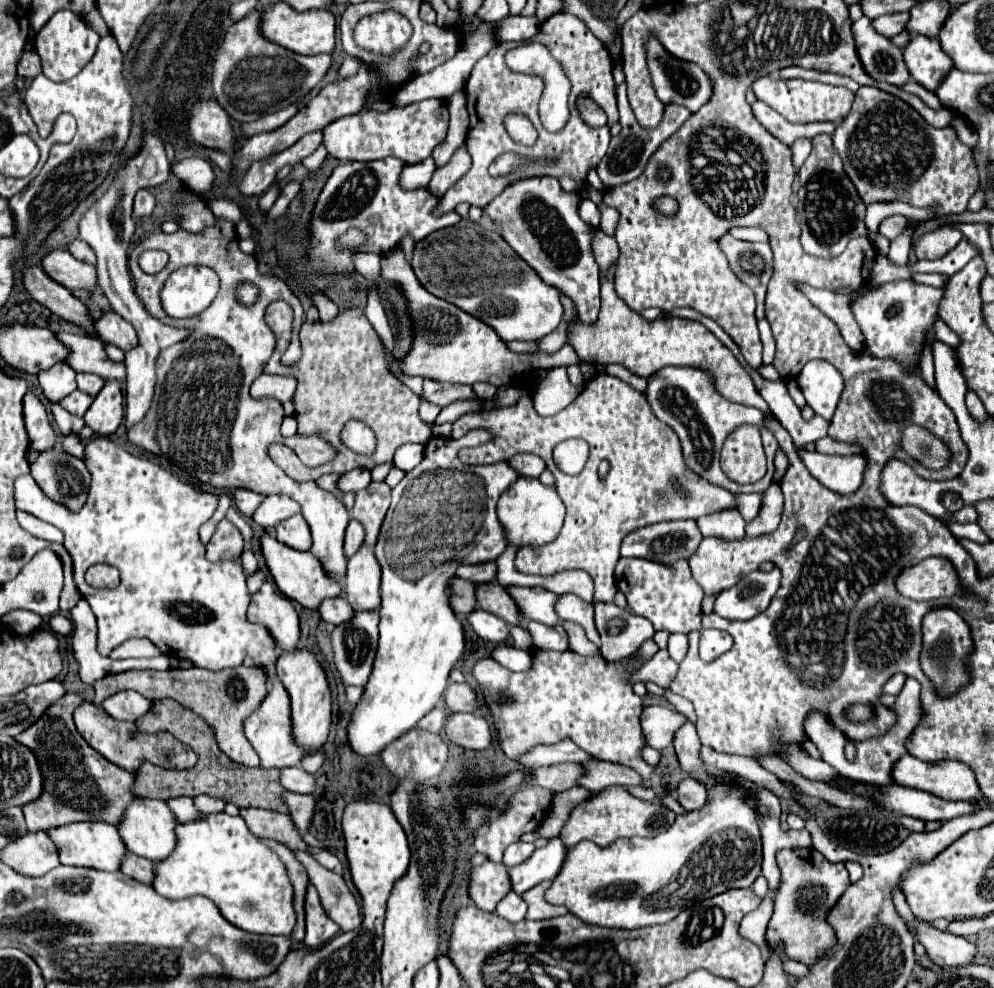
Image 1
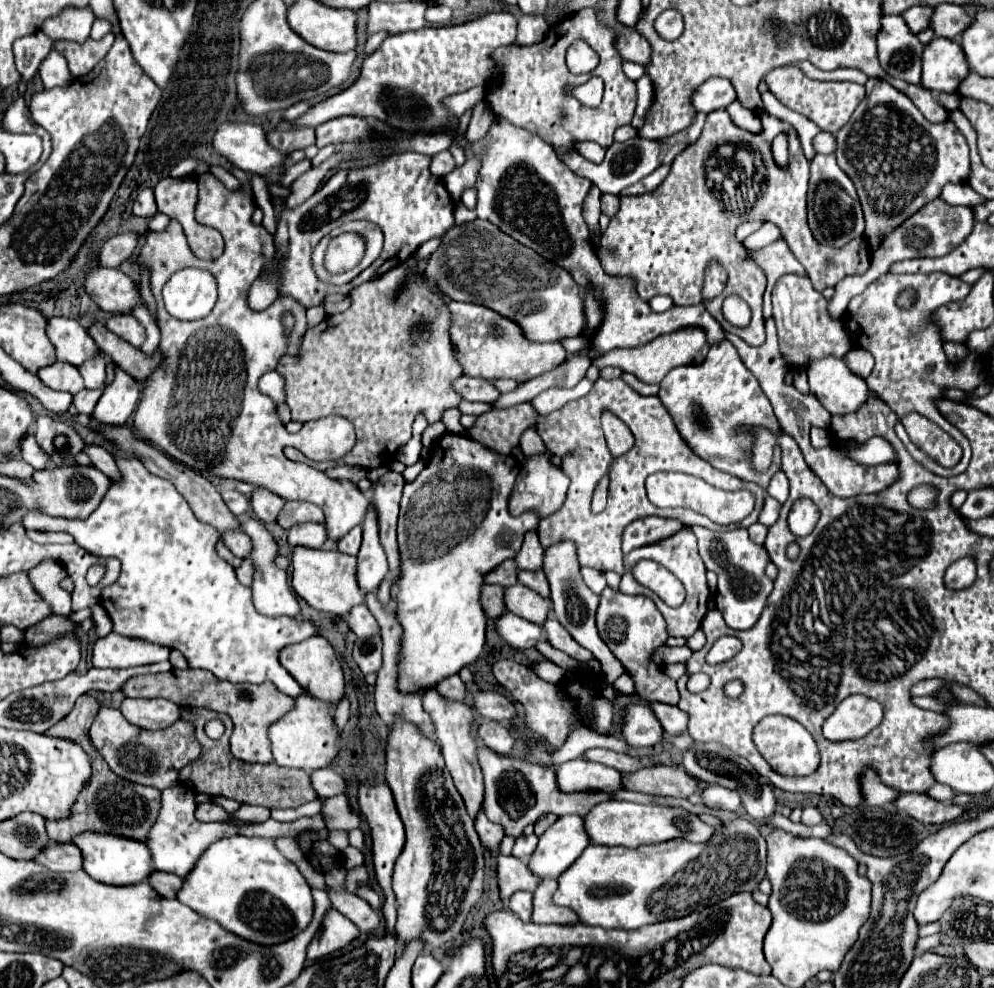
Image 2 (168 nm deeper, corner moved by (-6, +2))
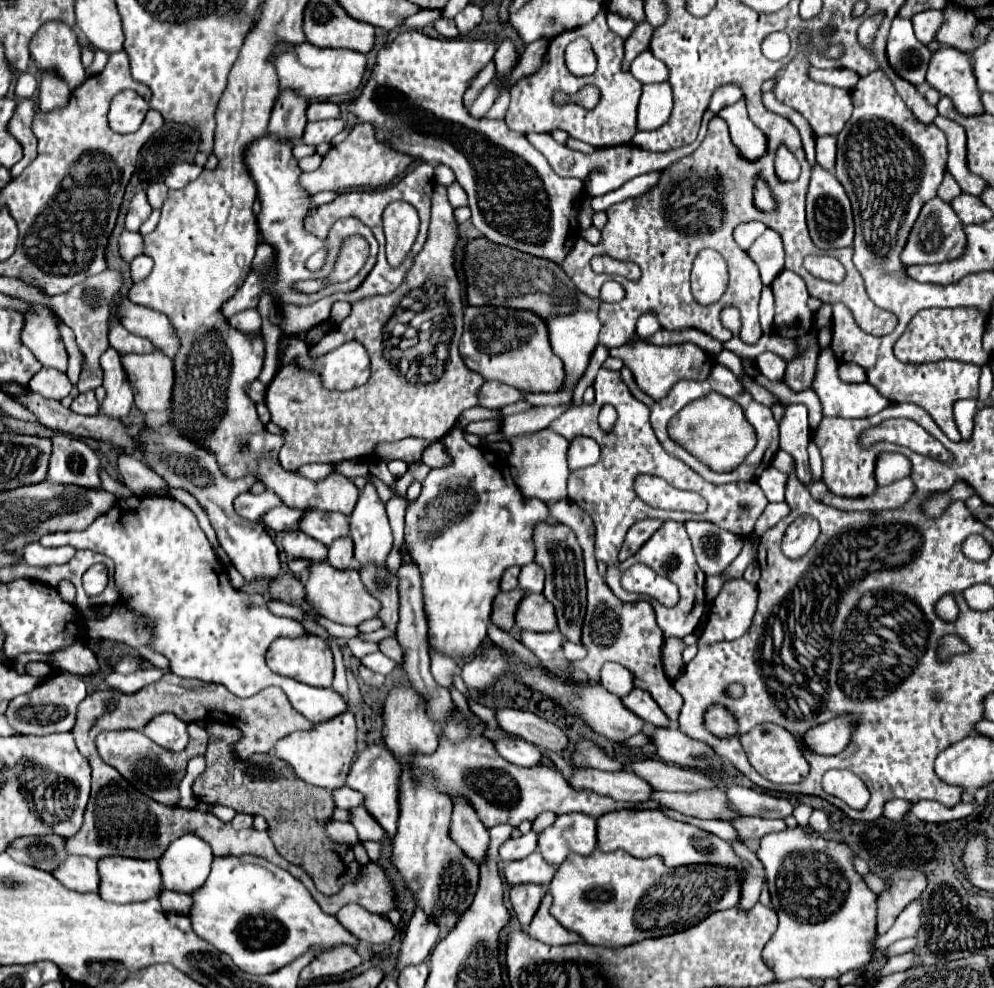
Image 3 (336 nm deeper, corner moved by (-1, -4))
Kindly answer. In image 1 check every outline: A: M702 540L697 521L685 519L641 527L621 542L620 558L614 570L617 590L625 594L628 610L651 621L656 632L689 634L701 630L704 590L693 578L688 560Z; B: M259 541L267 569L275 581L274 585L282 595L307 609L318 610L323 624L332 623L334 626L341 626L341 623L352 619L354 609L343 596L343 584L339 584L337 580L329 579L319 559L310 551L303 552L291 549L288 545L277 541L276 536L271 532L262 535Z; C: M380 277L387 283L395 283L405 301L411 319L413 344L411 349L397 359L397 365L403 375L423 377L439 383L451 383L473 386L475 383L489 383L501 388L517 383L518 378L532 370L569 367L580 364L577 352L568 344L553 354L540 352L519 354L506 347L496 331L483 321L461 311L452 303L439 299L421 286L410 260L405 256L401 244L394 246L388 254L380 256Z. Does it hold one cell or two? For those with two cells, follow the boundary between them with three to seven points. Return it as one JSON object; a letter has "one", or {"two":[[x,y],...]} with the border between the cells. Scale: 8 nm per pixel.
{"A":{"two":[[620,557],[647,558],[667,565],[681,559],[687,561]]},"B":{"two":[[342,595],[325,598],[317,606],[318,609]]},"C":"one"}

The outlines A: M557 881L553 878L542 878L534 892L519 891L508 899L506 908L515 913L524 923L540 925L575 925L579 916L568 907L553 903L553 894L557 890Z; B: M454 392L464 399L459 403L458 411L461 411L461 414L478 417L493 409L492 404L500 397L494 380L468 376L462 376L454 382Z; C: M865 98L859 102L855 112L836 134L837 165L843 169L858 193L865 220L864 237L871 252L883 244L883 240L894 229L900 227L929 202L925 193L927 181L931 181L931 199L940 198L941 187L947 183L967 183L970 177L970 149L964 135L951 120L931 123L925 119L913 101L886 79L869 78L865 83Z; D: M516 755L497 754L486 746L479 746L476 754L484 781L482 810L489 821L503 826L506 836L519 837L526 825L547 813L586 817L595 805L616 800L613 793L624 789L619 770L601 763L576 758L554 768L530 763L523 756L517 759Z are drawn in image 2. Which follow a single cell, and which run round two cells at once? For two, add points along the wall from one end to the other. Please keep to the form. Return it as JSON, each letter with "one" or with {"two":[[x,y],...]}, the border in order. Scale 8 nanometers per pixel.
{"A":{"two":[[534,892],[532,895],[532,921]]},"B":{"two":[[464,400],[479,400],[491,404]]},"C":"one","D":{"two":[[555,768],[555,783],[566,792],[605,791],[612,793]]}}

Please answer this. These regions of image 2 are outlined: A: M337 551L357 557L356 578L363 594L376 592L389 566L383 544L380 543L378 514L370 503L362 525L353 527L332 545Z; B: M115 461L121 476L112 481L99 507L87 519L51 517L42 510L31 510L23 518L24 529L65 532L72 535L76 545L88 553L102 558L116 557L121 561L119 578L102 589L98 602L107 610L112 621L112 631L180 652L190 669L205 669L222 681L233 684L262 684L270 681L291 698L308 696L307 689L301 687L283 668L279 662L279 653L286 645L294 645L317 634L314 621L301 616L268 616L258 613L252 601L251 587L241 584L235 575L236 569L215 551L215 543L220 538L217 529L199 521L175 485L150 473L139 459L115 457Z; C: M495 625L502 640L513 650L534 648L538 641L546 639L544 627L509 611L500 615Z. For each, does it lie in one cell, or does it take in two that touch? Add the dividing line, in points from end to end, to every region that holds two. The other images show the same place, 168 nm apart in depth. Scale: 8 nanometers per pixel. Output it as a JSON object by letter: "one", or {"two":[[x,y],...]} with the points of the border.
{"A":{"two":[[361,525],[361,541],[357,555]]},"B":"one","C":"one"}

